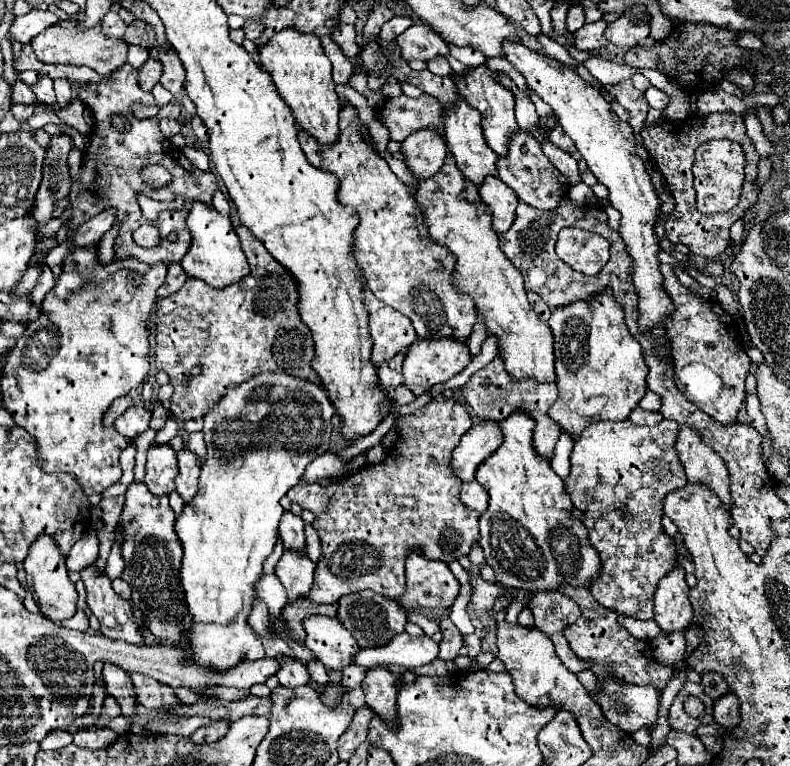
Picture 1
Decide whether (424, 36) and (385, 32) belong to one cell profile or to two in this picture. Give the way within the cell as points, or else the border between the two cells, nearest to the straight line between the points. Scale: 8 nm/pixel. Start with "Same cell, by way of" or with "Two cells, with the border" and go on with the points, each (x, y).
Two cells, with the border (395, 41), (397, 38), (399, 38), (401, 34), (404, 34), (404, 31), (407, 31), (410, 27), (412, 27), (412, 25), (415, 24)

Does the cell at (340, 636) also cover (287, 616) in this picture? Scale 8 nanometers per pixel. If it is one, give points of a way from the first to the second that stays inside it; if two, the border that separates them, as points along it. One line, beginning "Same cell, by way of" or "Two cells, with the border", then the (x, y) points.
Two cells, with the border (305, 644), (306, 630), (304, 629), (303, 622), (308, 617), (312, 617), (312, 615), (321, 615), (337, 618)

